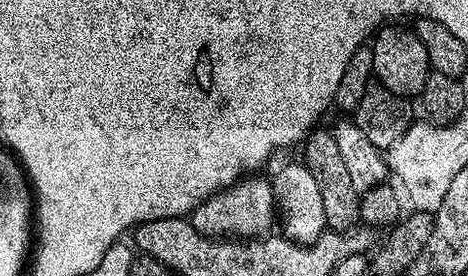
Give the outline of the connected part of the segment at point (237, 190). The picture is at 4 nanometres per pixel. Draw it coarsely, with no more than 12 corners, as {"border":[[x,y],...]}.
{"border":[[243,177],[188,216],[211,238],[249,240],[276,222],[269,177]]}

